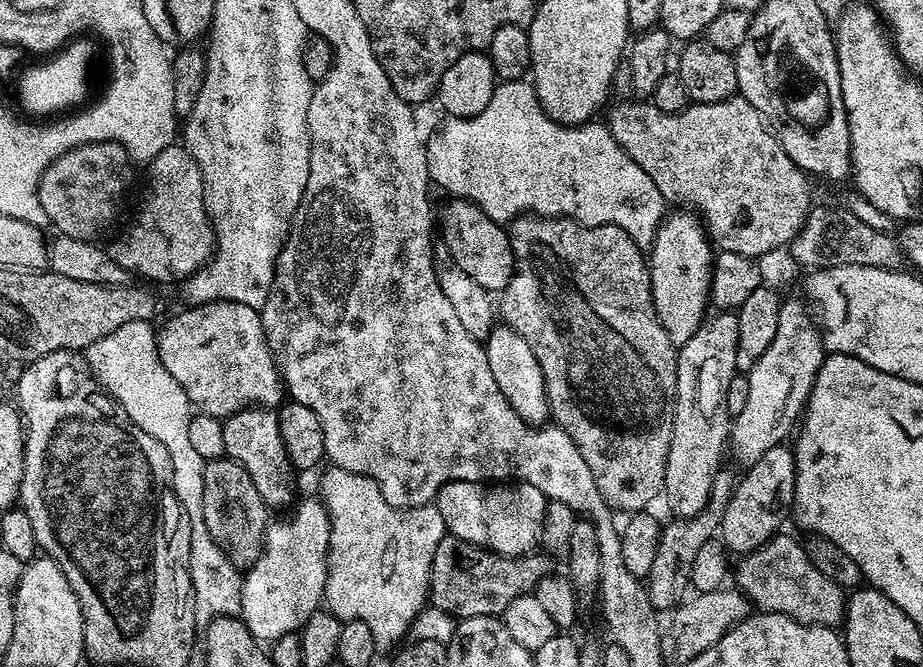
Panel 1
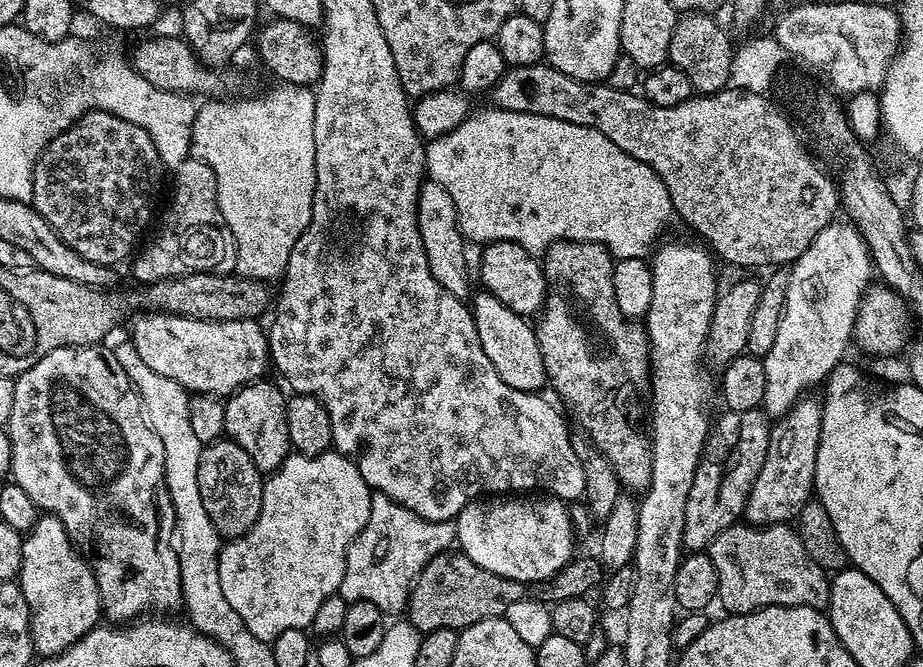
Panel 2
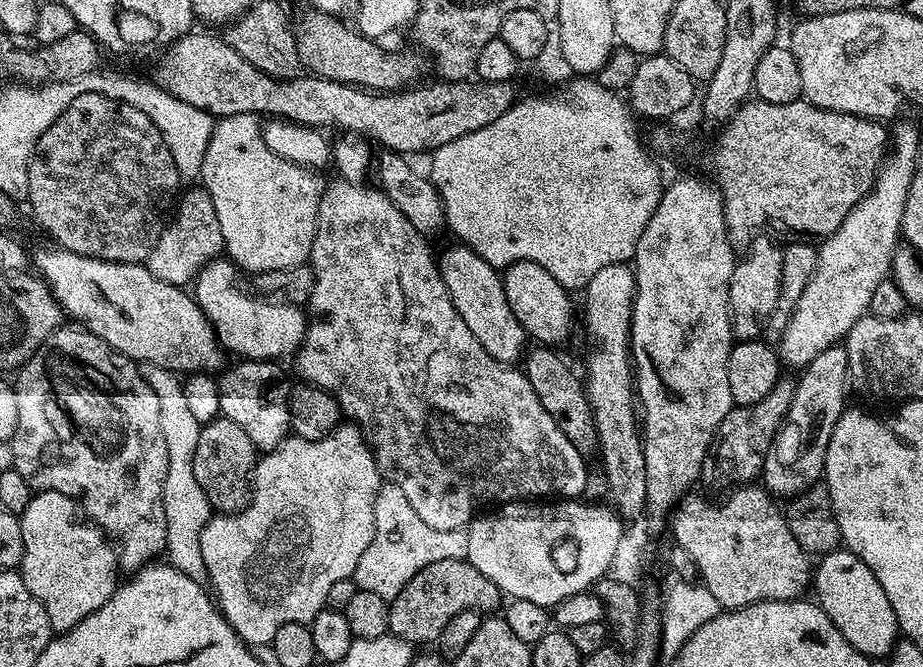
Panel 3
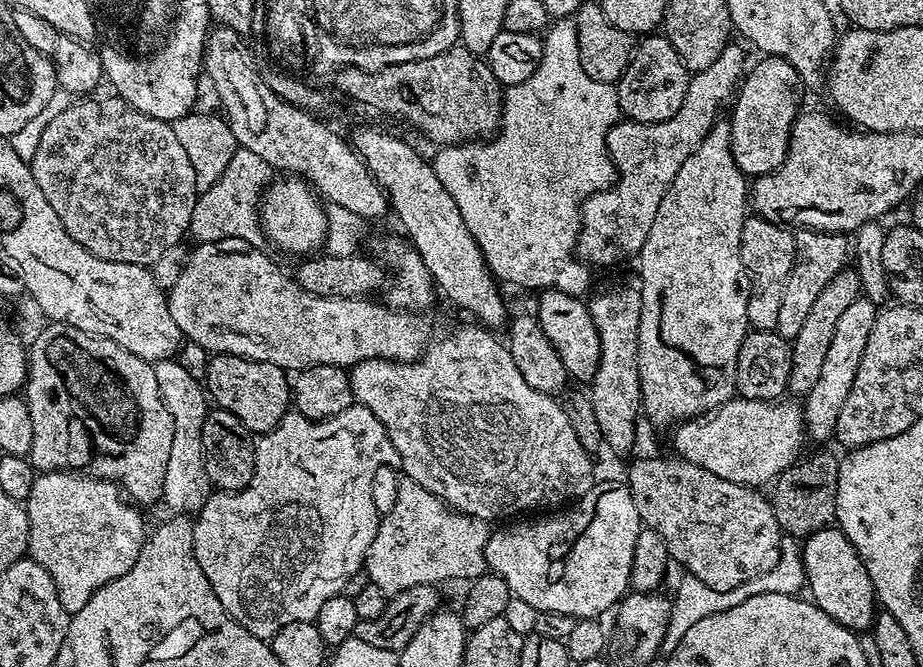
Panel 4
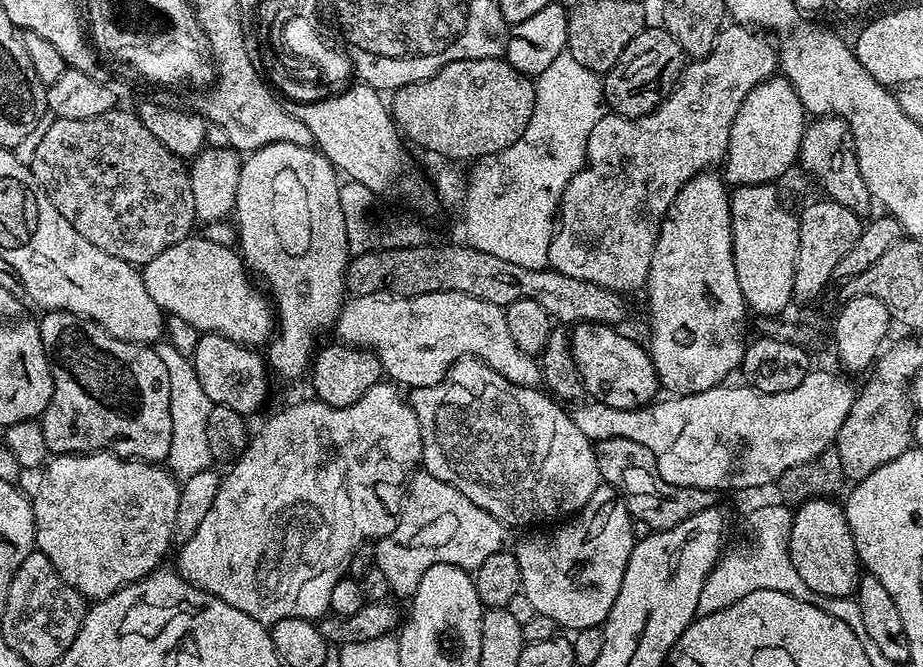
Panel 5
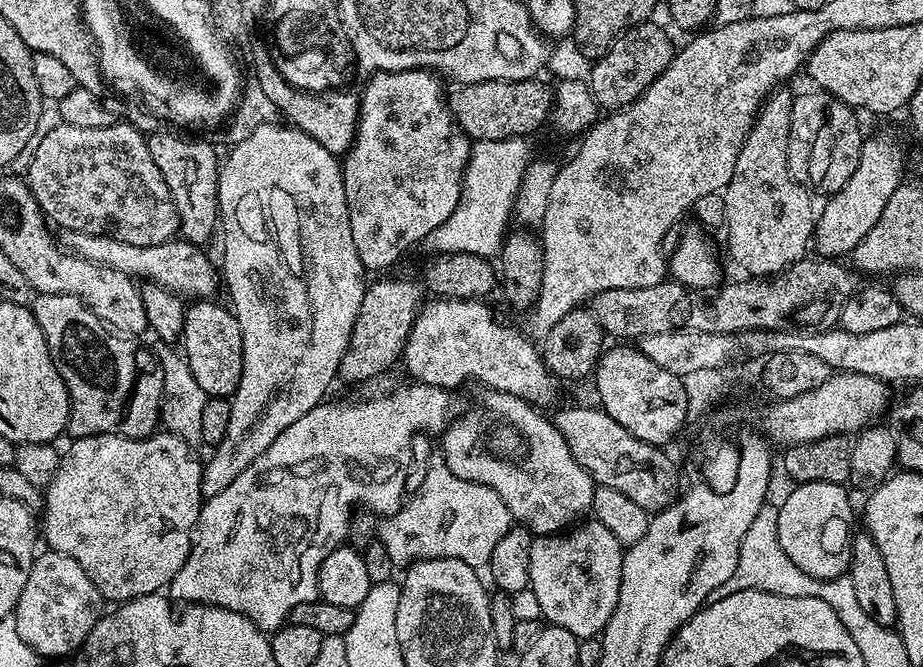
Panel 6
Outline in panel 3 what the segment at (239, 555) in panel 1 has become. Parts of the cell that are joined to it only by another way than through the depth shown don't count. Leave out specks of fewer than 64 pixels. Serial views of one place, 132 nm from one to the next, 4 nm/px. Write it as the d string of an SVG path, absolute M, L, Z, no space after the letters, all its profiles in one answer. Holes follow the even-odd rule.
M219 415L201 427L198 450L194 450L194 478L198 478L198 486L202 486L213 513L240 512L252 501L252 473L257 459L254 442L230 418Z

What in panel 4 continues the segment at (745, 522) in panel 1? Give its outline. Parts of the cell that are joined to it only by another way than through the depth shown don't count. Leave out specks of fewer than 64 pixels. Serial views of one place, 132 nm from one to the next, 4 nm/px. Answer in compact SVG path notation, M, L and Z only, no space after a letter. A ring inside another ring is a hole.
M861 298L850 302L850 306L846 306L846 310L842 310L842 315L838 317L838 326L834 326L834 338L822 365L822 375L818 377L814 390L810 390L810 394L802 400L804 430L809 441L833 439L838 418L845 415L844 403L849 403L854 374L858 374L858 362L862 362L862 350L866 350L870 330L874 330L877 311L875 303Z

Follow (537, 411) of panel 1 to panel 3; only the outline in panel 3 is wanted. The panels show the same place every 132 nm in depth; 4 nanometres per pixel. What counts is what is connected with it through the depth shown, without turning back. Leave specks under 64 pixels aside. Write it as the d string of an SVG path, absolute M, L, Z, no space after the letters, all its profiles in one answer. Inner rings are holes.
M461 242L452 243L454 244L444 253L439 253L438 263L442 282L458 314L462 314L462 322L470 326L470 334L474 334L474 338L482 342L482 346L494 359L501 360L507 365L516 362L516 359L519 361L526 352L526 347L524 348L526 333L518 318L514 318L514 310L510 310L501 273L468 245Z

